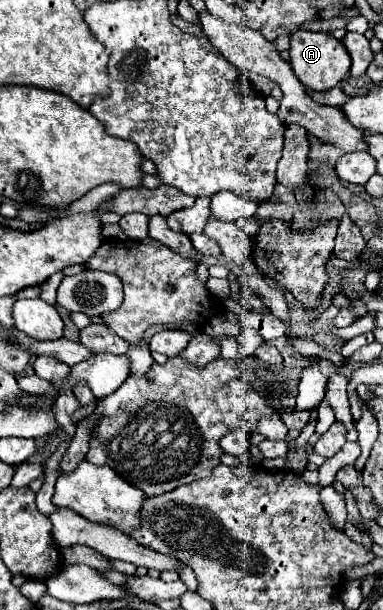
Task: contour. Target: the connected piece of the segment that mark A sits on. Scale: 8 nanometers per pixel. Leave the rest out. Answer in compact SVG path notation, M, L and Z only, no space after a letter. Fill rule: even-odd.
M298 30L290 34L290 66L296 74L296 78L312 88L312 90L328 90L334 88L338 82L342 82L348 76L350 70L350 54L346 52L344 44L338 42L328 32L310 32L310 30Z

